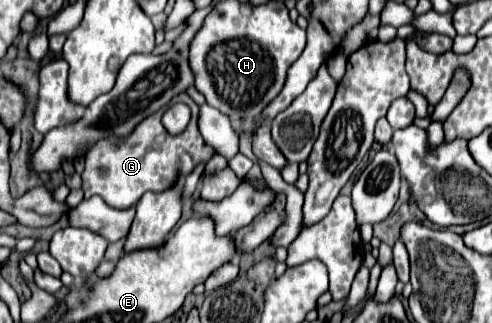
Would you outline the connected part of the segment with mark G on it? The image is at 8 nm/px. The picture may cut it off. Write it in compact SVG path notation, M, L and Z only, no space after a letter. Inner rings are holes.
M181 93L179 97L175 97L175 101L171 101L171 105L165 105L163 109L159 109L159 113L153 113L151 117L147 117L147 121L141 121L139 123L139 129L135 129L135 133L131 133L131 137L127 139L127 141L123 141L123 145L119 145L119 149L115 149L115 145L107 145L107 141L99 141L99 145L95 145L95 149L91 149L91 153L87 153L87 157L85 157L85 171L83 171L83 191L85 191L85 197L89 199L89 197L93 197L93 195L99 195L109 207L113 207L113 209L129 209L129 207L133 207L139 199L141 199L141 195L143 193L147 193L147 191L153 191L153 193L161 193L161 191L167 191L167 189L171 189L181 177L187 177L199 163L207 163L213 155L215 155L215 149L213 147L209 147L205 141L203 141L203 137L201 137L201 133L199 133L199 127L197 127L197 119L199 119L199 107L195 105L195 101L187 95L187 93ZM175 103L185 103L185 105L189 105L191 107L191 121L189 121L189 127L181 133L181 135L169 135L167 131L165 131L165 127L163 127L163 123L161 123L161 117L163 117L163 113L171 107L171 105L175 105Z

